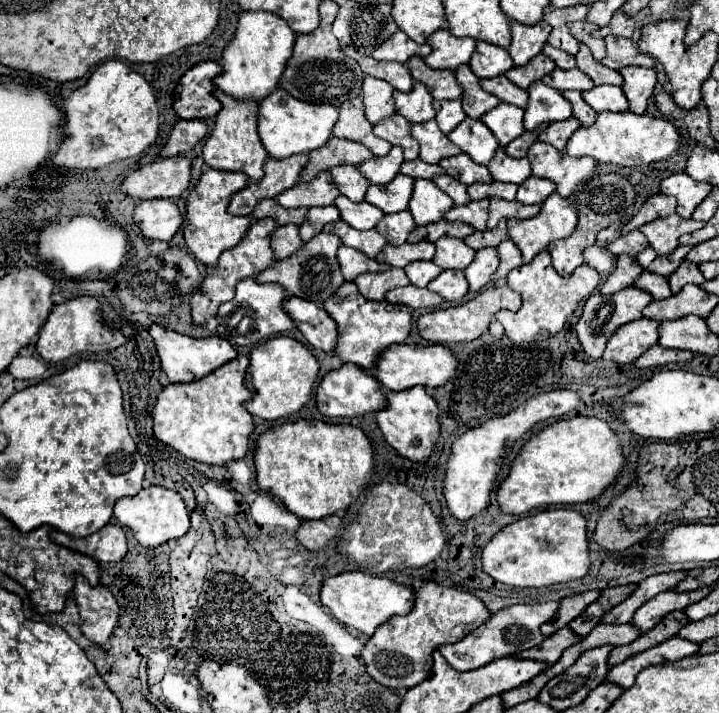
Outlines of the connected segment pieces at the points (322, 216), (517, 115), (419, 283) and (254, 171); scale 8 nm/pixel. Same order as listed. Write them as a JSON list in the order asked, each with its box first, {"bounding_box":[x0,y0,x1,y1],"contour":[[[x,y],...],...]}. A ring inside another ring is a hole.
[{"bounding_box":[299,205,339,243],"contour":[[[335,205],[331,207],[315,207],[309,209],[305,215],[305,221],[299,227],[299,235],[303,239],[303,243],[307,243],[313,235],[321,233],[325,223],[335,223],[339,219],[339,209]]]},{"bounding_box":[481,103,525,147],"contour":[[[499,103],[495,109],[483,115],[481,121],[495,133],[495,137],[499,139],[503,147],[525,131],[523,129],[523,109],[509,105],[509,103]]]},{"bounding_box":[405,261,441,287],"contour":[[[415,261],[405,267],[405,273],[415,287],[427,287],[427,283],[441,273],[441,267],[433,261]]]},{"bounding_box":[203,89,267,183],"contour":[[[219,89],[213,91],[213,95],[221,103],[221,111],[217,113],[215,127],[209,135],[209,139],[203,145],[203,159],[209,167],[219,171],[241,171],[245,173],[253,183],[257,183],[263,175],[263,165],[267,159],[267,151],[257,135],[257,101],[255,99],[235,99]]]}]

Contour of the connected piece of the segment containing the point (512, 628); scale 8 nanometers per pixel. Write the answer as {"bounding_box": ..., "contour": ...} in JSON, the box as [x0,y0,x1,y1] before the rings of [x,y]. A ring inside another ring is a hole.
{"bounding_box":[439,601,559,671],"contour":[[[549,601],[549,603],[537,603],[537,605],[511,605],[505,607],[501,611],[497,611],[495,615],[491,615],[491,619],[487,623],[483,623],[481,627],[477,627],[475,631],[471,631],[465,639],[453,643],[453,645],[443,645],[439,651],[441,655],[447,659],[450,665],[459,671],[471,671],[471,669],[479,669],[495,659],[501,657],[509,657],[513,653],[531,649],[535,645],[539,645],[545,637],[541,635],[541,625],[551,621],[555,611],[559,609],[559,603]]]}

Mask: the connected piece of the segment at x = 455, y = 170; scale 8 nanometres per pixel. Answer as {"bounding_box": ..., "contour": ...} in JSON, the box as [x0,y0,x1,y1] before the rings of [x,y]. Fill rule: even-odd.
{"bounding_box":[439,153,493,185],"contour":[[[465,153],[441,159],[439,165],[445,169],[447,175],[451,175],[453,179],[457,179],[457,181],[461,181],[465,185],[471,185],[471,183],[491,183],[493,181],[489,169],[485,165],[473,163],[471,157],[465,155]]]}

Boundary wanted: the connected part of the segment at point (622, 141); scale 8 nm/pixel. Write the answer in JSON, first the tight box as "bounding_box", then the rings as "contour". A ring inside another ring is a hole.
{"bounding_box":[567,111,679,167],"contour":[[[601,111],[591,127],[579,127],[575,135],[567,141],[567,153],[573,157],[589,155],[599,163],[613,163],[621,167],[631,165],[649,165],[661,159],[667,159],[679,145],[679,133],[675,125],[667,119],[651,117],[651,115],[635,115],[631,111],[611,113]]]}

